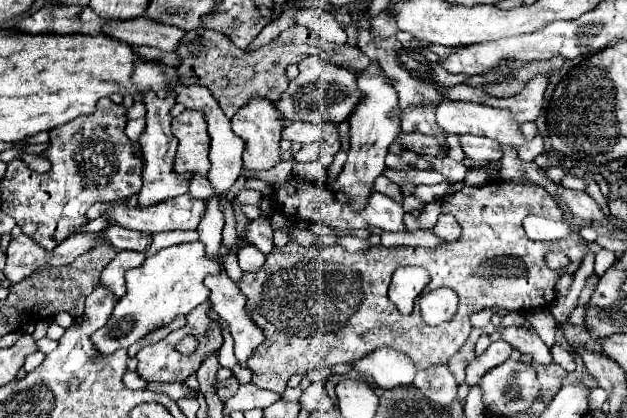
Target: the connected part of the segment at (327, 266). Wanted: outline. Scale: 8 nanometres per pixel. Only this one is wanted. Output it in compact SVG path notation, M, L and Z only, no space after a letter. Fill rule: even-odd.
M491 181L481 187L463 187L443 203L441 213L451 213L461 225L461 237L457 241L443 241L431 249L387 249L383 245L373 245L359 253L349 253L341 245L321 245L317 251L317 245L301 247L297 243L287 243L283 247L273 247L259 271L243 273L237 285L247 297L245 311L265 335L265 341L257 347L257 355L247 361L253 371L251 381L261 389L283 393L293 373L305 375L309 369L355 363L383 345L409 355L419 369L447 363L465 343L471 331L469 315L473 311L491 307L529 311L547 307L555 299L555 281L563 273L571 275L587 253L587 245L579 233L563 241L537 241L537 245L527 239L521 227L525 215L561 217L555 199L543 187L531 183ZM509 247L517 247L517 257L507 255ZM555 251L563 251L571 259L565 269L551 271L545 265L543 253L546 256ZM407 265L423 267L431 277L427 285L427 291L431 292L423 297L425 321L417 307L411 315L402 315L387 299L393 271ZM459 301L465 301L465 307L457 311ZM445 321L449 321L445 323L445 335L451 339L443 339ZM427 323L441 325L431 327Z

